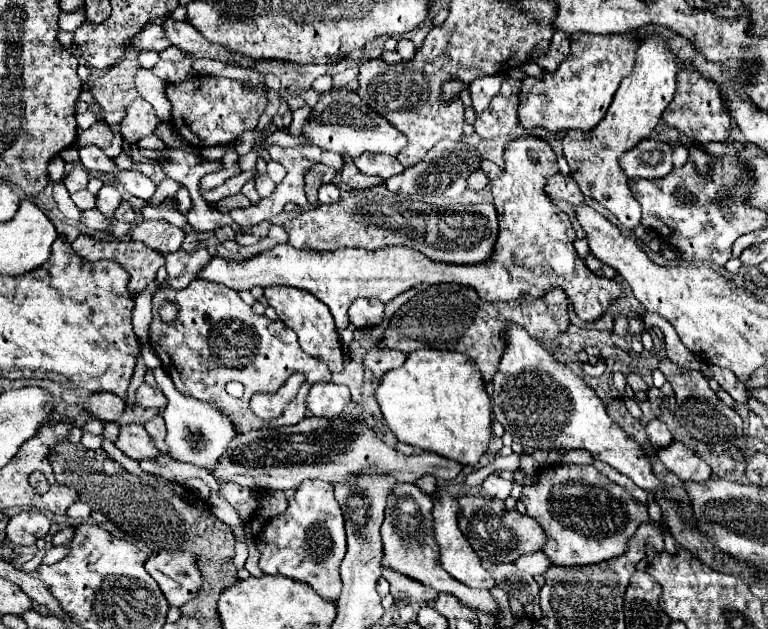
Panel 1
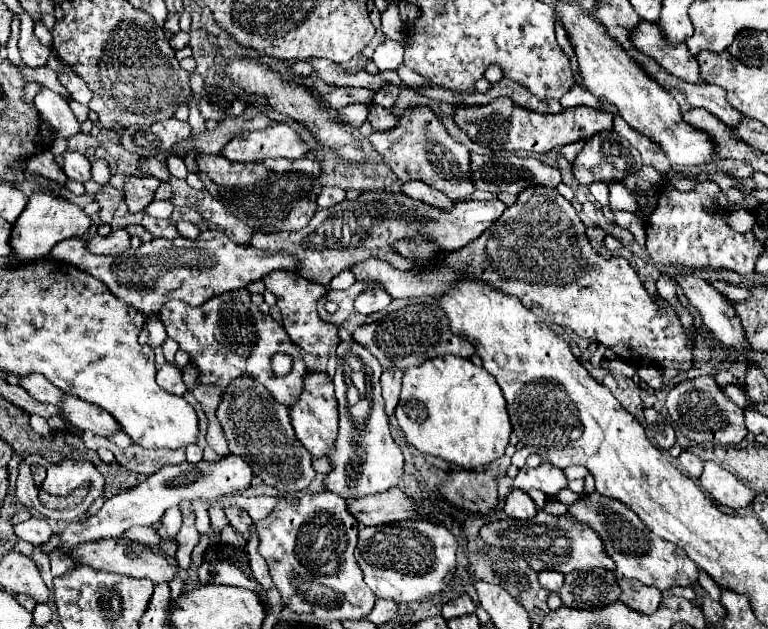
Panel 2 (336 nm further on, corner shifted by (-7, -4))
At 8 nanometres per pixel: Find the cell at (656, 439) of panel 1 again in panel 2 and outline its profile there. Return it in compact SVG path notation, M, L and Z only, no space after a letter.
M681 452L681 456L677 458L677 462L679 462L679 466L689 474L689 476L693 476L693 478L699 478L701 476L701 470L703 470L703 460L701 458L697 458L695 454L691 454L691 452Z

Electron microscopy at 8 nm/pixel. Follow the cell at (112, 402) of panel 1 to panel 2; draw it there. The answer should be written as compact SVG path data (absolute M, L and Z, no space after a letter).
M31 374L31 376L23 376L19 380L19 384L39 402L47 402L47 404L59 404L63 392L59 388L55 388L47 378L39 376L39 374Z

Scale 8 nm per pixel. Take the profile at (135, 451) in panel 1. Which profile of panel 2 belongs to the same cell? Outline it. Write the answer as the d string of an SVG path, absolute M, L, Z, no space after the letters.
M63 394L63 404L59 404L57 410L79 430L89 430L99 436L109 436L121 430L109 412L103 412L103 408L95 408L93 404L87 404L71 394Z

